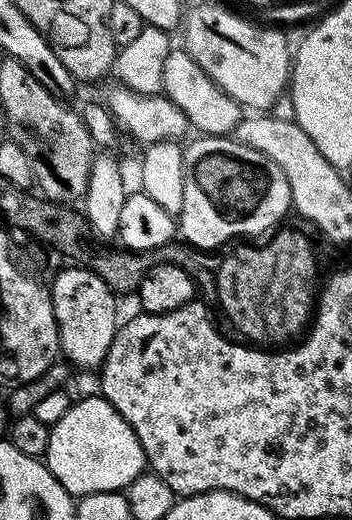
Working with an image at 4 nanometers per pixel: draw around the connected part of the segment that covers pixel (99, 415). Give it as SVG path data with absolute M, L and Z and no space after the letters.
M97 394L71 402L68 413L52 424L44 462L64 485L68 494L81 497L88 493L122 491L148 467L146 454L128 421L116 413L107 399Z

